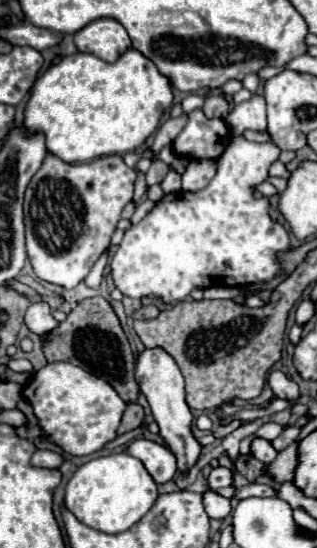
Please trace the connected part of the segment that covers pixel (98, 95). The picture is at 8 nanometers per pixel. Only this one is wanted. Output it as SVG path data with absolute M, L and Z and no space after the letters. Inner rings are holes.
M129 48L119 56L115 64L107 64L105 60L93 54L71 54L65 56L59 64L45 70L33 90L25 108L25 128L35 134L43 132L47 138L47 150L59 156L61 160L75 162L91 162L109 154L127 154L145 144L145 140L157 130L159 120L173 106L173 88L171 80L163 76L147 56Z

